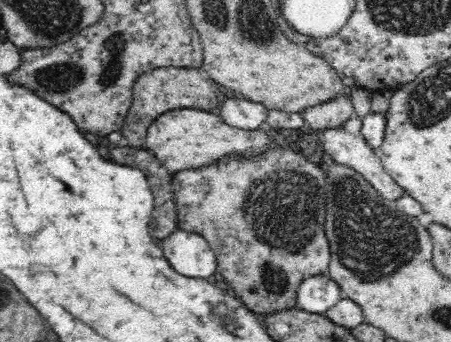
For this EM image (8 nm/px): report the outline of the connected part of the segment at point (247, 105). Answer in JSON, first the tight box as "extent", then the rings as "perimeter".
{"extent":[220,98,269,130],"perimeter":[[[228,98],[220,108],[224,122],[242,130],[256,130],[262,122],[267,122],[268,113],[269,109],[262,104],[244,98]]]}

